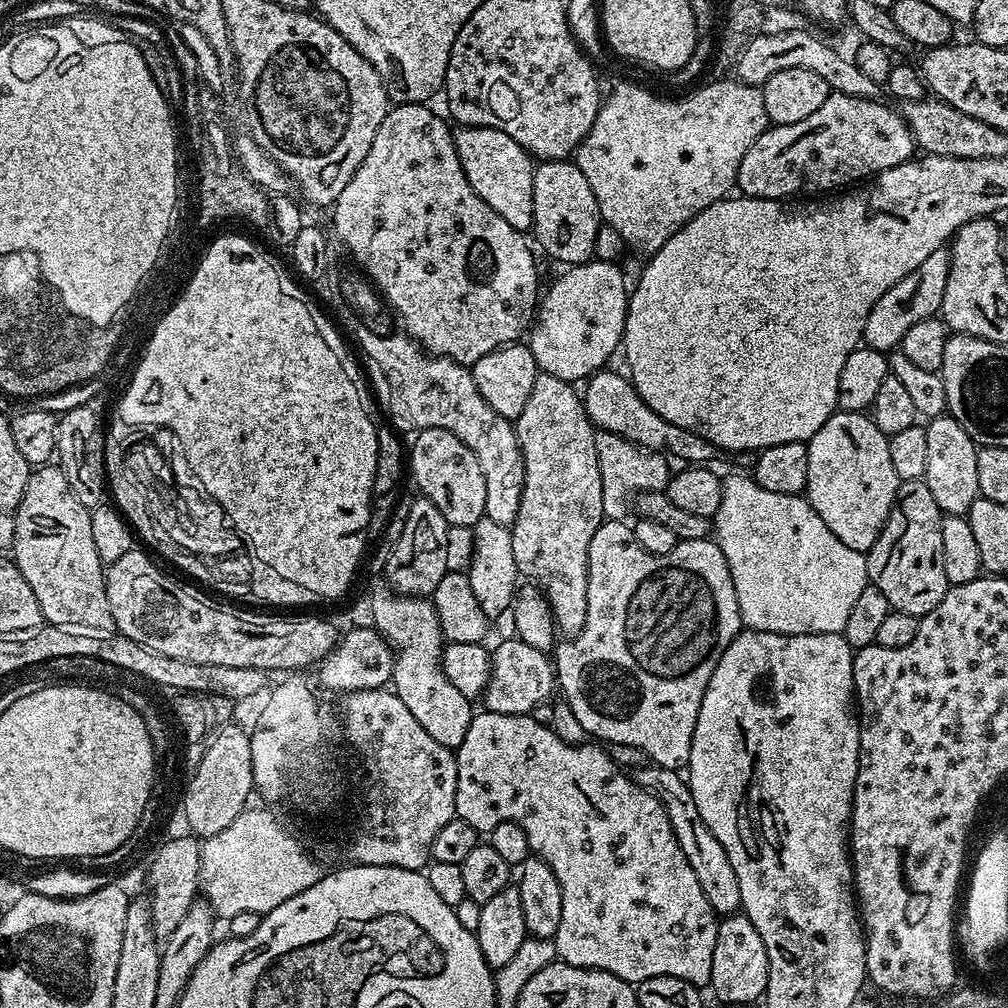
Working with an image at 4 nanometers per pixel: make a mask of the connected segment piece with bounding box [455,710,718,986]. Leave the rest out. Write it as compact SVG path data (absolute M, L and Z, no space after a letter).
M480 710L473 715L470 730L466 730L466 738L462 738L462 746L455 749L458 766L458 786L456 787L456 815L462 822L470 822L477 833L487 834L498 822L514 822L526 830L526 842L531 855L539 856L550 866L562 892L562 920L554 937L556 955L563 963L575 968L597 968L603 972L622 978L627 984L637 985L646 978L673 976L686 978L686 982L704 986L712 979L712 963L714 962L714 946L716 945L716 925L718 917L715 910L706 902L706 894L702 894L702 886L698 886L698 878L694 878L694 870L690 870L690 862L686 862L686 854L678 846L674 838L674 830L670 826L670 818L657 798L656 793L638 786L631 775L628 776L603 752L595 743L567 744L556 733L555 727L540 724L531 716L515 716L514 714L494 714Z

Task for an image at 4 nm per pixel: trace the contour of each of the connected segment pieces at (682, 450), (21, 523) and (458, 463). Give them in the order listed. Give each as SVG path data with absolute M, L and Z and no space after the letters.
M601 370L595 372L593 376L589 376L582 388L582 399L584 401L585 412L589 416L592 423L599 431L613 432L622 438L626 438L630 442L637 444L639 448L651 448L653 450L663 450L669 457L677 456L682 458L689 465L704 466L718 456L718 449L706 438L702 438L698 434L694 434L685 428L674 426L670 422L666 422L654 410L650 410L650 406L636 392L636 388L627 375L619 376L616 372L608 372L609 370Z
M40 466L33 471L26 482L26 494L22 494L22 502L14 509L14 517L10 556L16 561L22 578L30 582L30 590L34 590L34 598L38 598L45 621L52 626L71 626L76 630L111 629L110 602L104 585L106 565L98 558L98 550L94 547L94 533L90 531L92 513L72 493L70 482L66 482L66 474L62 474L59 466Z
M424 428L411 437L410 464L412 460L412 480L417 484L419 495L425 496L438 510L442 510L442 518L450 526L471 529L473 525L485 517L486 478L482 478L482 466L478 466L478 458L474 458L474 450L462 442L462 438L454 438L450 430Z

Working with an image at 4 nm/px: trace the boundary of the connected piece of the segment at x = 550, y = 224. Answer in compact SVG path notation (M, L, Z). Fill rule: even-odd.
M571 159L546 160L534 168L534 196L531 235L535 243L560 266L585 264L594 257L594 238L601 226L598 202L586 174Z

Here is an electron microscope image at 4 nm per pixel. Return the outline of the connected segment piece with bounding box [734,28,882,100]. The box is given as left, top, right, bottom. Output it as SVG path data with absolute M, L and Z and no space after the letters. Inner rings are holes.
M795 28L786 33L760 33L747 44L746 50L734 66L737 79L752 87L761 87L775 73L788 69L811 70L826 82L832 92L844 93L847 96L874 100L879 99L882 94L882 86L867 78L853 59L842 56L830 45L802 28Z

